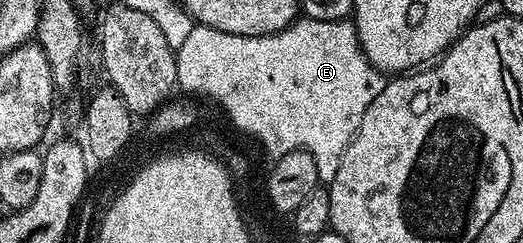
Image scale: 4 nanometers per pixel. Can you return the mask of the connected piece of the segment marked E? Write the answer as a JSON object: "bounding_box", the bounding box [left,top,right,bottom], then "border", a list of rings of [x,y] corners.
{"bounding_box":[175,16,387,184],"border":[[[306,16],[298,17],[293,25],[285,30],[280,30],[267,36],[235,36],[231,32],[219,32],[210,26],[194,24],[191,32],[188,33],[187,40],[183,45],[175,50],[177,60],[177,86],[185,89],[189,94],[198,94],[201,98],[210,98],[213,102],[221,105],[221,110],[238,126],[242,135],[254,138],[267,153],[273,154],[274,159],[282,158],[287,152],[292,150],[305,150],[315,160],[317,169],[317,181],[321,184],[327,184],[335,180],[335,172],[339,172],[339,160],[343,152],[349,147],[349,142],[357,135],[359,124],[363,120],[363,112],[371,108],[371,100],[383,92],[387,78],[377,67],[372,66],[363,52],[363,48],[357,39],[357,27],[352,21],[335,19],[311,19]]]}

